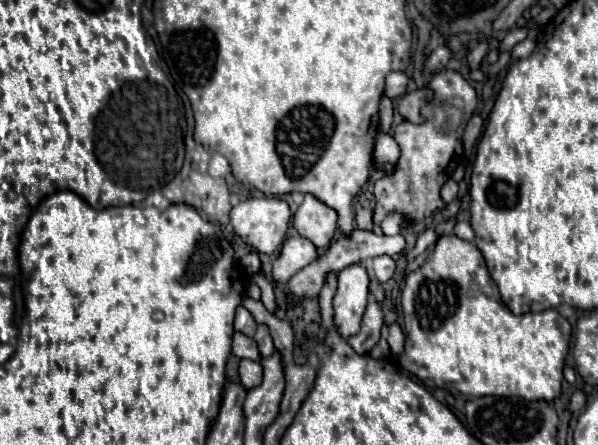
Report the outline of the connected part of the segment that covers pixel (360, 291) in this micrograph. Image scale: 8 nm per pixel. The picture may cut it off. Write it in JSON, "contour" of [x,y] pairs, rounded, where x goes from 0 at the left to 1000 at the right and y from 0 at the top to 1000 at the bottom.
{"contour":[[[587,593],[564,620],[567,647],[557,670],[560,692],[560,728],[570,755],[590,755],[600,746],[604,715],[617,670],[617,611],[607,593]]]}

